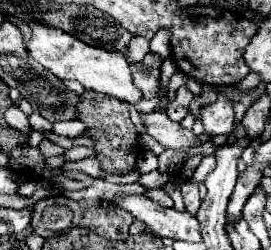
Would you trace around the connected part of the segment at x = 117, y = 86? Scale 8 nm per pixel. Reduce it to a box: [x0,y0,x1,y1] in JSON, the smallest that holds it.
[27,22,141,104]

